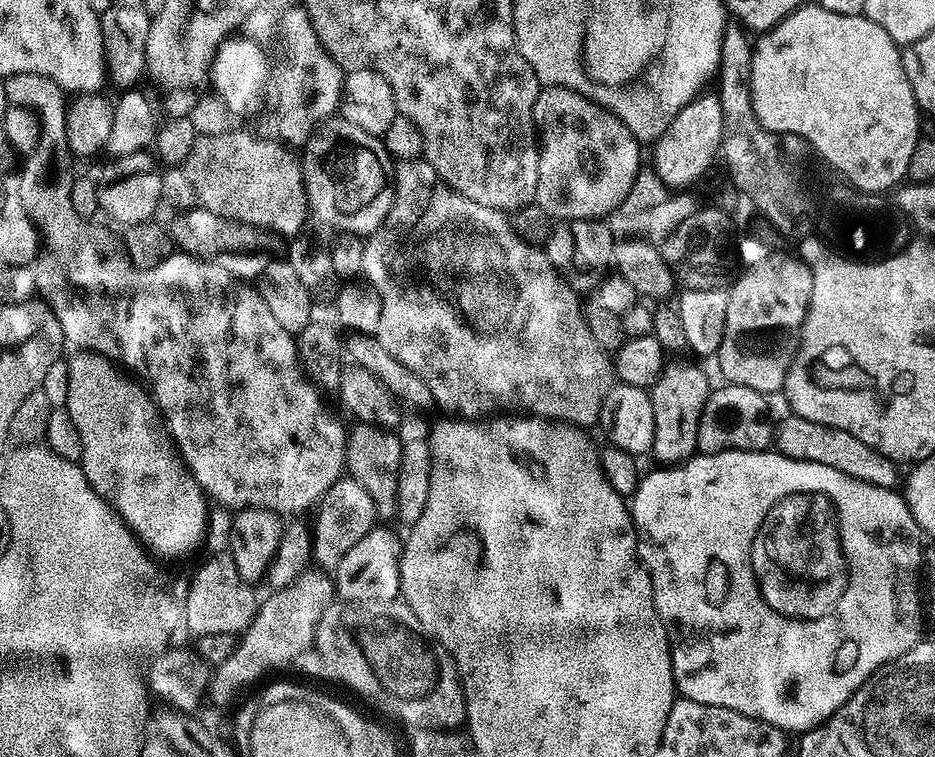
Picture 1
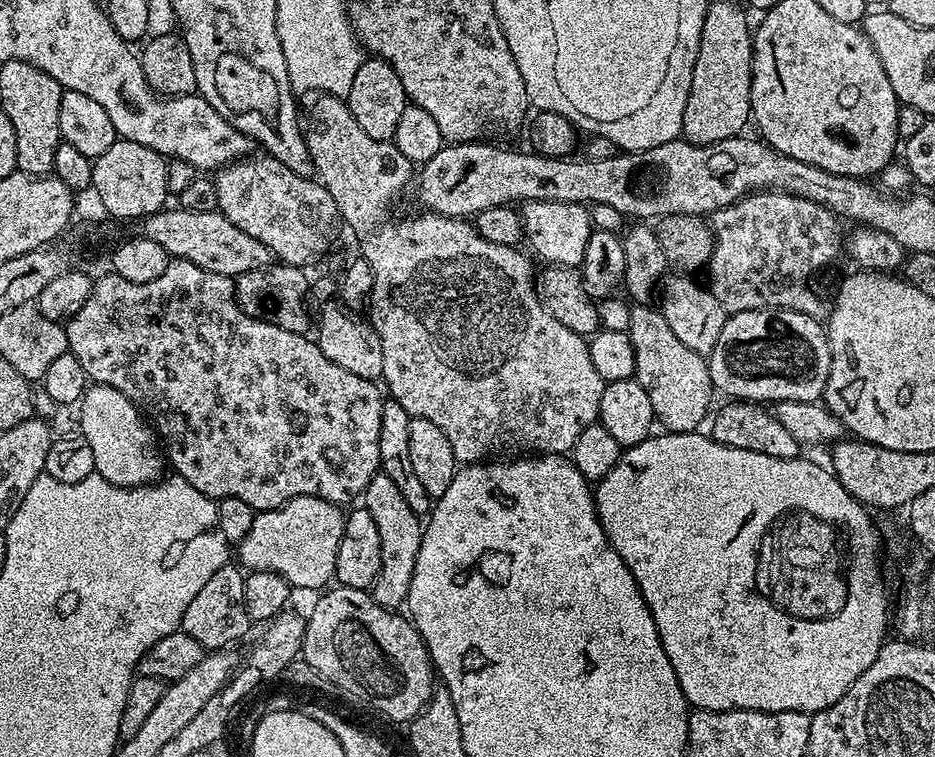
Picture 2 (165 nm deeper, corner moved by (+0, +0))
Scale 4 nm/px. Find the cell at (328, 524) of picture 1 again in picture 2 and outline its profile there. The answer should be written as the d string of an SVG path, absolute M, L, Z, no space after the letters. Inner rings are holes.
M299 496L280 508L257 512L250 534L246 534L238 545L239 563L253 572L278 574L296 590L323 589L323 584L336 575L338 542L342 542L345 515L341 505L313 496Z

